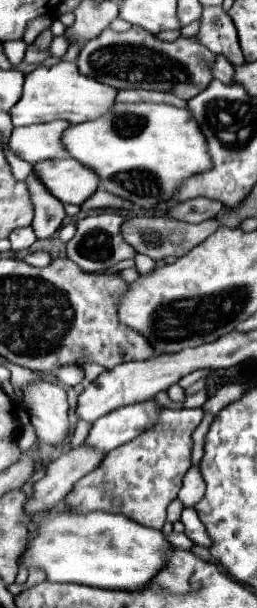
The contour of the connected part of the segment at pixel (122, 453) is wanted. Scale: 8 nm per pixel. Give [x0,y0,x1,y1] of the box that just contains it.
[66,408,202,530]

